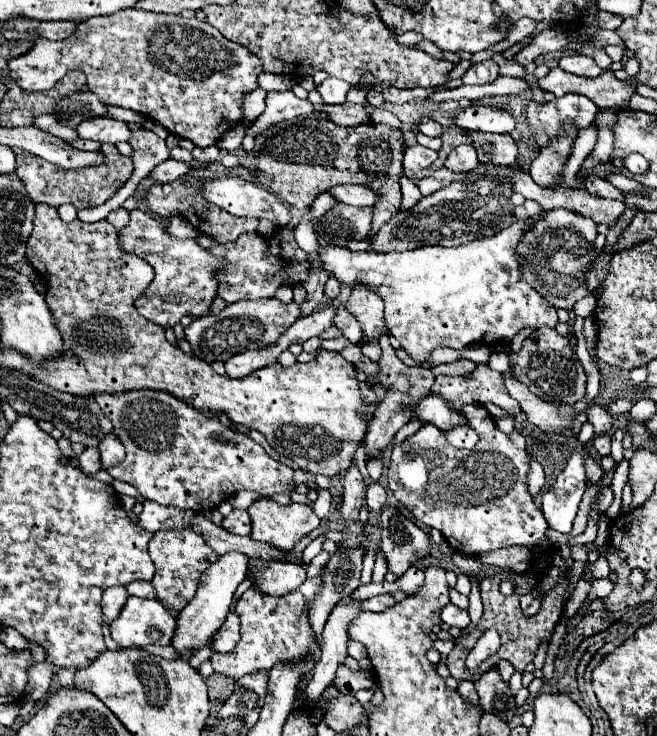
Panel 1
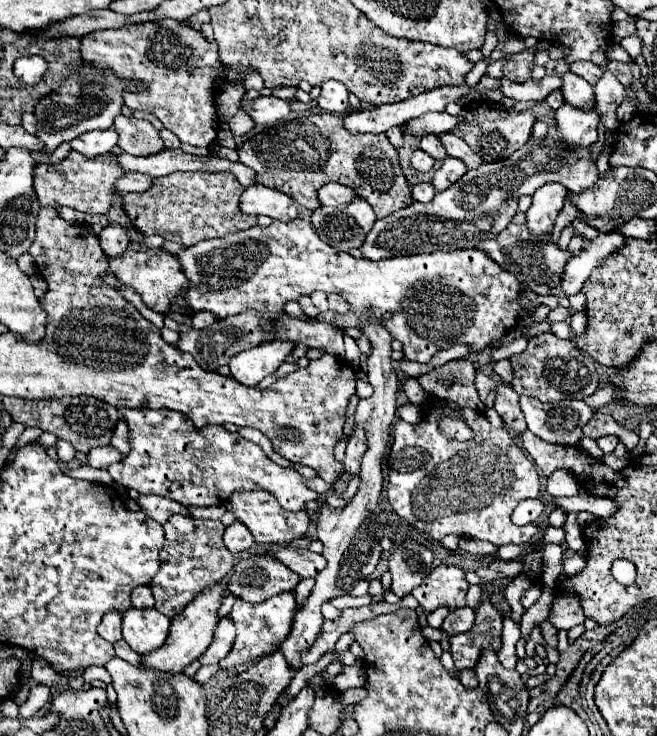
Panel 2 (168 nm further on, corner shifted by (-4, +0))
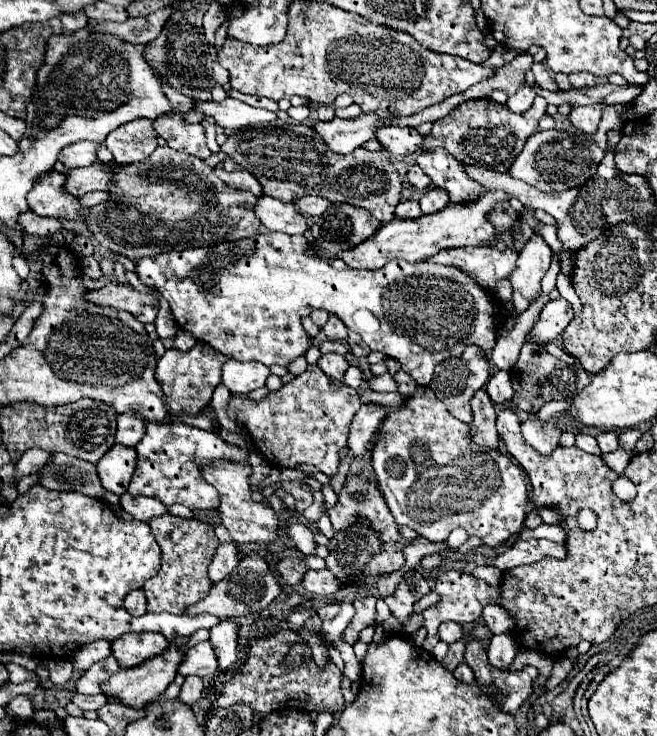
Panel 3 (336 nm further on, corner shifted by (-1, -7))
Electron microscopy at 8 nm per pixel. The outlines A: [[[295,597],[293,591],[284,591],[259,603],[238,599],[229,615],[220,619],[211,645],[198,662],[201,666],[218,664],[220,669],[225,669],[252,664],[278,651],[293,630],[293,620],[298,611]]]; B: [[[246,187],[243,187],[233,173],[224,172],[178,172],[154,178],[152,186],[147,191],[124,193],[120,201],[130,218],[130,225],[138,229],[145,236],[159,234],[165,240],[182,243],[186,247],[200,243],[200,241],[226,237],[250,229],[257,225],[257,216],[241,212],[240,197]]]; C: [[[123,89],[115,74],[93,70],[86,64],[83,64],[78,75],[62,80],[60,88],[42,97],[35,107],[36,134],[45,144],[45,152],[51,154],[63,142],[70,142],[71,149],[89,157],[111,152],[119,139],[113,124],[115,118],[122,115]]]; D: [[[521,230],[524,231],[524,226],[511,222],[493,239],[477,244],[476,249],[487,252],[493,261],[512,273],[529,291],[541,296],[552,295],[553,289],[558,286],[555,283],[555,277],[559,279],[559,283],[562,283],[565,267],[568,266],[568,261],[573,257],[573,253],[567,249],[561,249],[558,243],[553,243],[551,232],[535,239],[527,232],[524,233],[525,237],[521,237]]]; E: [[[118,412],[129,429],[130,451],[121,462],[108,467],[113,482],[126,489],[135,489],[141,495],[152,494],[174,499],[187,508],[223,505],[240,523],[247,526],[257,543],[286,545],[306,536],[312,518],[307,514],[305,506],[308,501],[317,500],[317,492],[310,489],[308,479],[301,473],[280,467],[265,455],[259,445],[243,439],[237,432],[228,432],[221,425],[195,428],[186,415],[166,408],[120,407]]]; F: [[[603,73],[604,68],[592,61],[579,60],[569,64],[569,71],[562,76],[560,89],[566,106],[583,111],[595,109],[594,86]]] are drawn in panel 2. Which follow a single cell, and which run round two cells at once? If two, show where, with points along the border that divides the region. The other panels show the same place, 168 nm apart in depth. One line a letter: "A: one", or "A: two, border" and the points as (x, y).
A: two, border (228, 615), (234, 623), (234, 642), (228, 653), (217, 663)
B: one
C: two, border (112, 128), (86, 130), (69, 141)
D: one
E: two, border (224, 506), (237, 490), (261, 488), (266, 490), (287, 510), (304, 509)
F: two, border (569, 71), (584, 78), (593, 86)

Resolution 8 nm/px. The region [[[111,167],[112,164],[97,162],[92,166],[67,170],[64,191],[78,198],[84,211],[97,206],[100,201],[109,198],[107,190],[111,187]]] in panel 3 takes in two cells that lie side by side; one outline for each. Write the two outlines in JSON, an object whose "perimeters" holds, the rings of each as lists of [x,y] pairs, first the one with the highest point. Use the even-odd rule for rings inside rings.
{"perimeters":[[[[94,163],[92,166],[73,168],[65,172],[64,191],[74,198],[92,191],[107,191],[111,187],[109,163]]],[[[92,191],[79,197],[78,203],[85,211],[90,207],[97,206],[100,201],[106,201],[107,198],[109,198],[107,191]]]]}

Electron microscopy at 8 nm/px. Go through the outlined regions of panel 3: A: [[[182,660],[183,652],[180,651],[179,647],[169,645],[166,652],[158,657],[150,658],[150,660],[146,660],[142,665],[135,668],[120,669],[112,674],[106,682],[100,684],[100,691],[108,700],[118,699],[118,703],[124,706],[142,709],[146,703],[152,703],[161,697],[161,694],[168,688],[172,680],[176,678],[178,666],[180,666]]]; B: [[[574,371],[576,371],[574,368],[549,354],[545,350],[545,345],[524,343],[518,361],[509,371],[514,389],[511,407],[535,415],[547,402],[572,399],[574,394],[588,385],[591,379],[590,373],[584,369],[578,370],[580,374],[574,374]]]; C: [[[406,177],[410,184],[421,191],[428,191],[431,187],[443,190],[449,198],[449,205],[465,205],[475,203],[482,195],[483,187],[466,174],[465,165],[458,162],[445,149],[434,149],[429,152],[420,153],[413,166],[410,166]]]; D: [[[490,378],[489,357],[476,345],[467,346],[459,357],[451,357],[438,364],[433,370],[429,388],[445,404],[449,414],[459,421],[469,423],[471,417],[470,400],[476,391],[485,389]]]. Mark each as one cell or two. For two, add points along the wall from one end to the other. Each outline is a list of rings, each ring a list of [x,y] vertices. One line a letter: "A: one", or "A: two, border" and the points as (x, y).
A: one
B: one
C: two, border (415, 164), (429, 179), (431, 186)
D: one

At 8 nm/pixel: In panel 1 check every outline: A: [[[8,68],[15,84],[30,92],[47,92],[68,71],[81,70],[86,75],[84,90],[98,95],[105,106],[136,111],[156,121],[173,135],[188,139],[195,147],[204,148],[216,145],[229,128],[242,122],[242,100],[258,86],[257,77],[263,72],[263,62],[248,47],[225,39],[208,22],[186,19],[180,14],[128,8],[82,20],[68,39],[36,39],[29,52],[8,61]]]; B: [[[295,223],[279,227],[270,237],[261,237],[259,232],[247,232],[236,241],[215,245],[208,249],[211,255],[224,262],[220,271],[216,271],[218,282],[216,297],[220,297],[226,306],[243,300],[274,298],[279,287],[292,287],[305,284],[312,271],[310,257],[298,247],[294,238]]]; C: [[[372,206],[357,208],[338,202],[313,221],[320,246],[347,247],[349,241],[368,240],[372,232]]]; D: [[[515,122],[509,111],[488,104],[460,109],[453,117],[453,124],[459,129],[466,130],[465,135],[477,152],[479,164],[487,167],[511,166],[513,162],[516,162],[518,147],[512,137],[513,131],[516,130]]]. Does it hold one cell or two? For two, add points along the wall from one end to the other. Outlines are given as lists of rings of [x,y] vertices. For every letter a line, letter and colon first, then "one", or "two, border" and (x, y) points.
A: one
B: one
C: one
D: two, border (466, 132), (476, 130), (511, 134)

